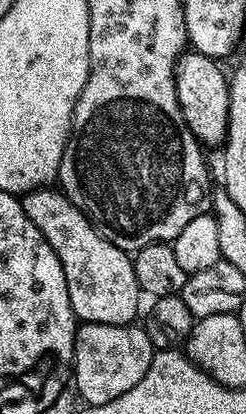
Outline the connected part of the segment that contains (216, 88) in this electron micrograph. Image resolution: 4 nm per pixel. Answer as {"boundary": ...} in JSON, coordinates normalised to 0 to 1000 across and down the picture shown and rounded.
{"boundary":[[[756,123],[720,143],[711,220],[744,287],[821,353],[894,353],[931,319],[931,186],[878,145],[797,123]]]}

